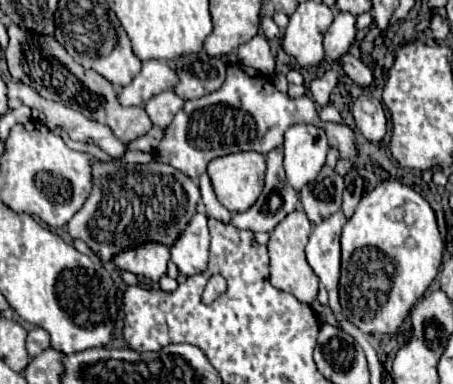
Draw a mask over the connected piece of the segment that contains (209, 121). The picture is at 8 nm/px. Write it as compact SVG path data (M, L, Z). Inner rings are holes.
M232 63L228 65L226 81L218 91L184 103L182 111L178 111L174 121L164 129L164 137L154 149L154 159L172 165L188 177L200 177L202 173L206 173L206 165L216 157L238 151L258 151L266 155L270 149L282 145L284 131L298 121L318 125L326 131L330 147L336 147L340 151L336 169L338 173L346 175L356 155L354 133L350 127L338 123L322 123L310 97L302 95L298 99L288 99L274 87L274 83L266 75L260 75L256 69L242 63Z

